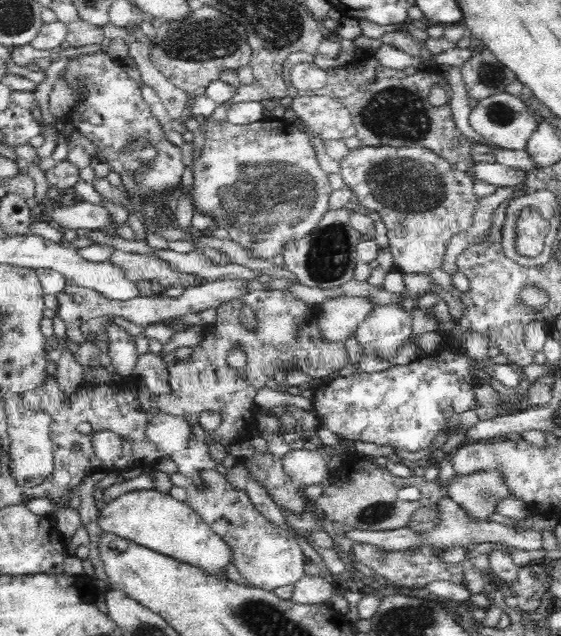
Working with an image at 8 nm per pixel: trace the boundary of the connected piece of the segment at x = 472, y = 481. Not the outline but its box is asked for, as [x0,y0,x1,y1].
[450,472,512,520]

